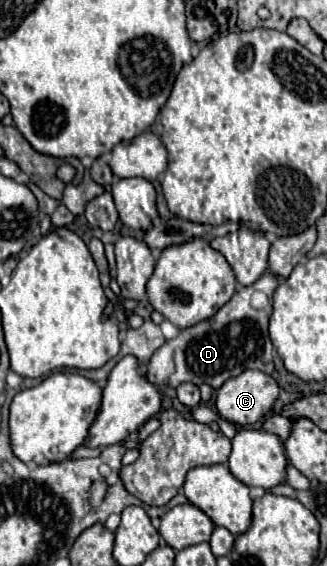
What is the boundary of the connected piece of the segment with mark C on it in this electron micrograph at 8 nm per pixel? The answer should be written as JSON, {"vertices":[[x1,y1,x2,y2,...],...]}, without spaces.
{"vertices":[[245,370,243,374,227,380,219,388,215,406,217,406,219,416,225,418,227,422,237,424,237,426,253,426,253,424,265,420,267,412,273,408,273,402,277,400,277,394,279,394,279,386,269,374,265,374,261,370]]}

